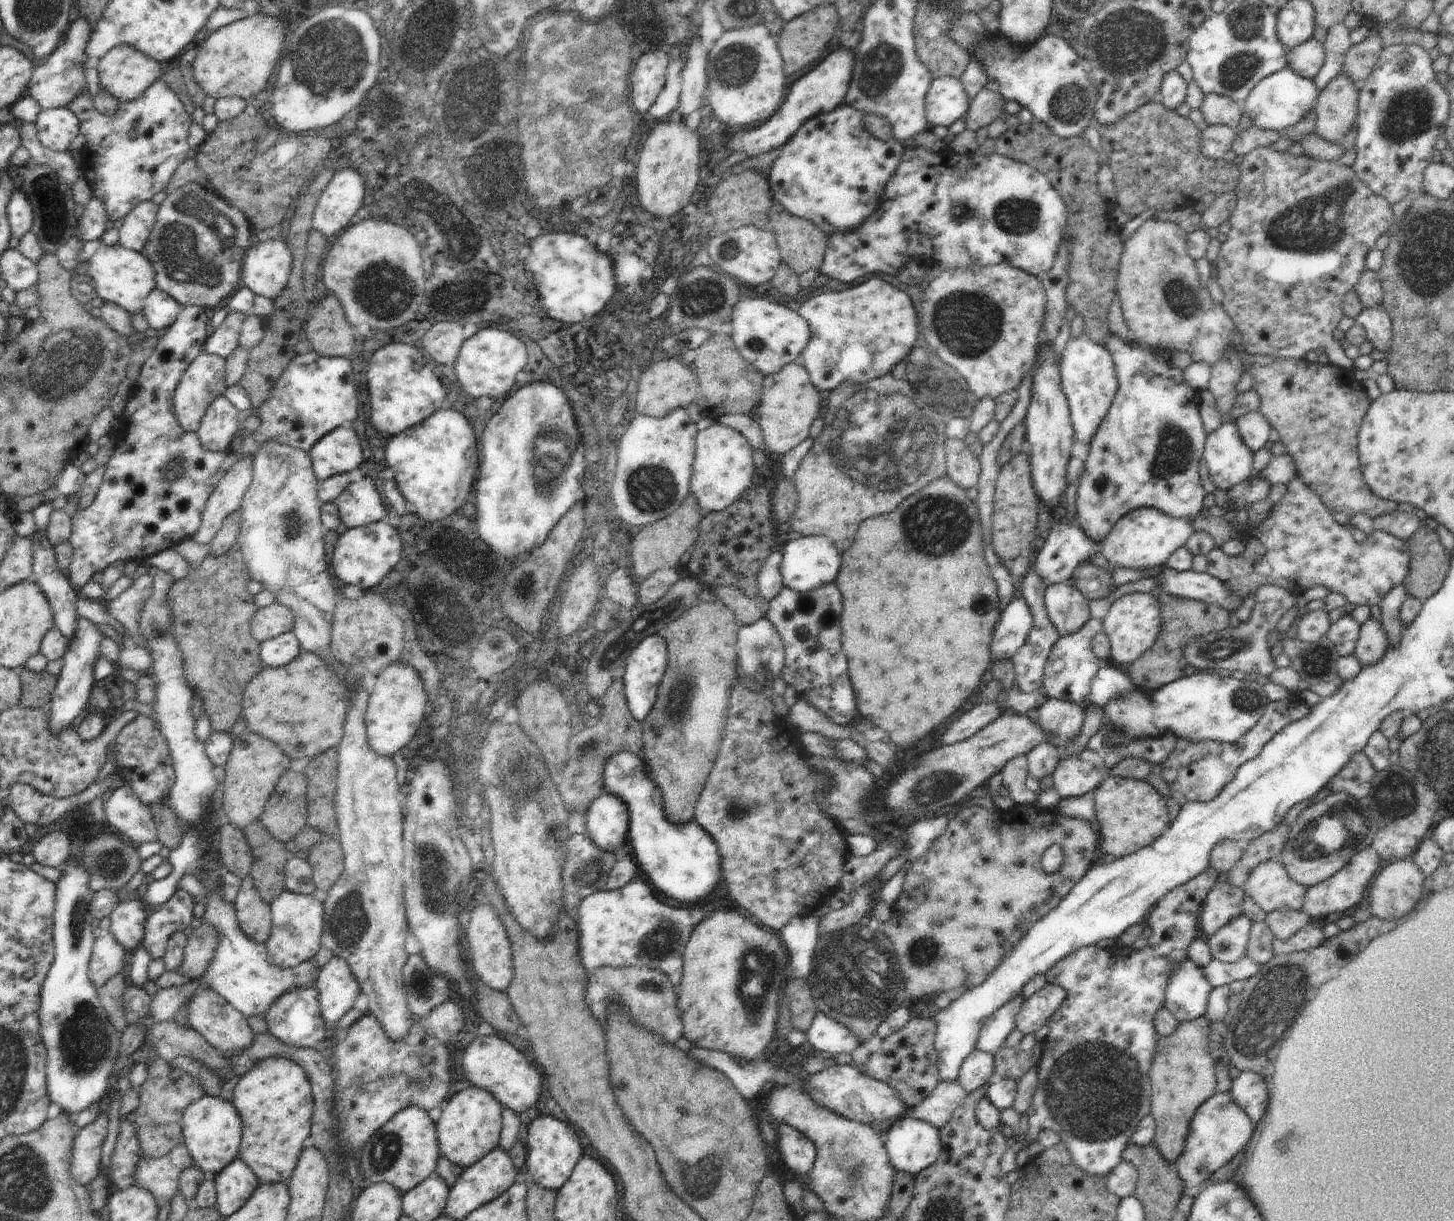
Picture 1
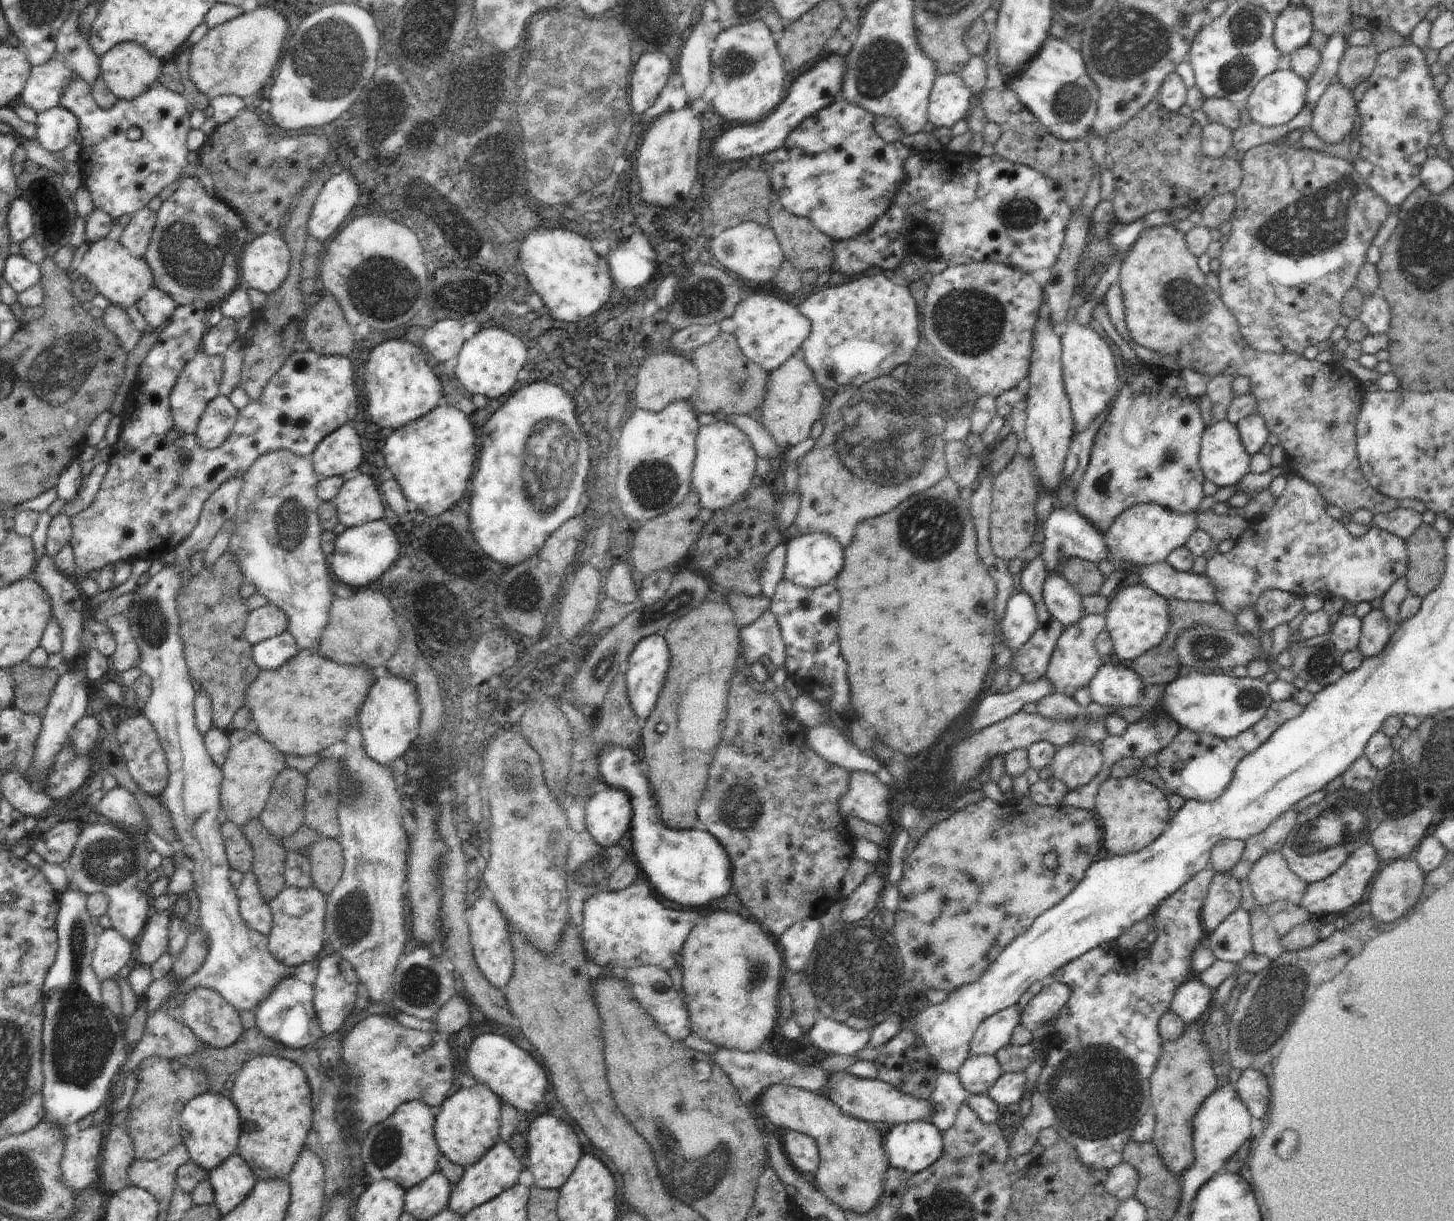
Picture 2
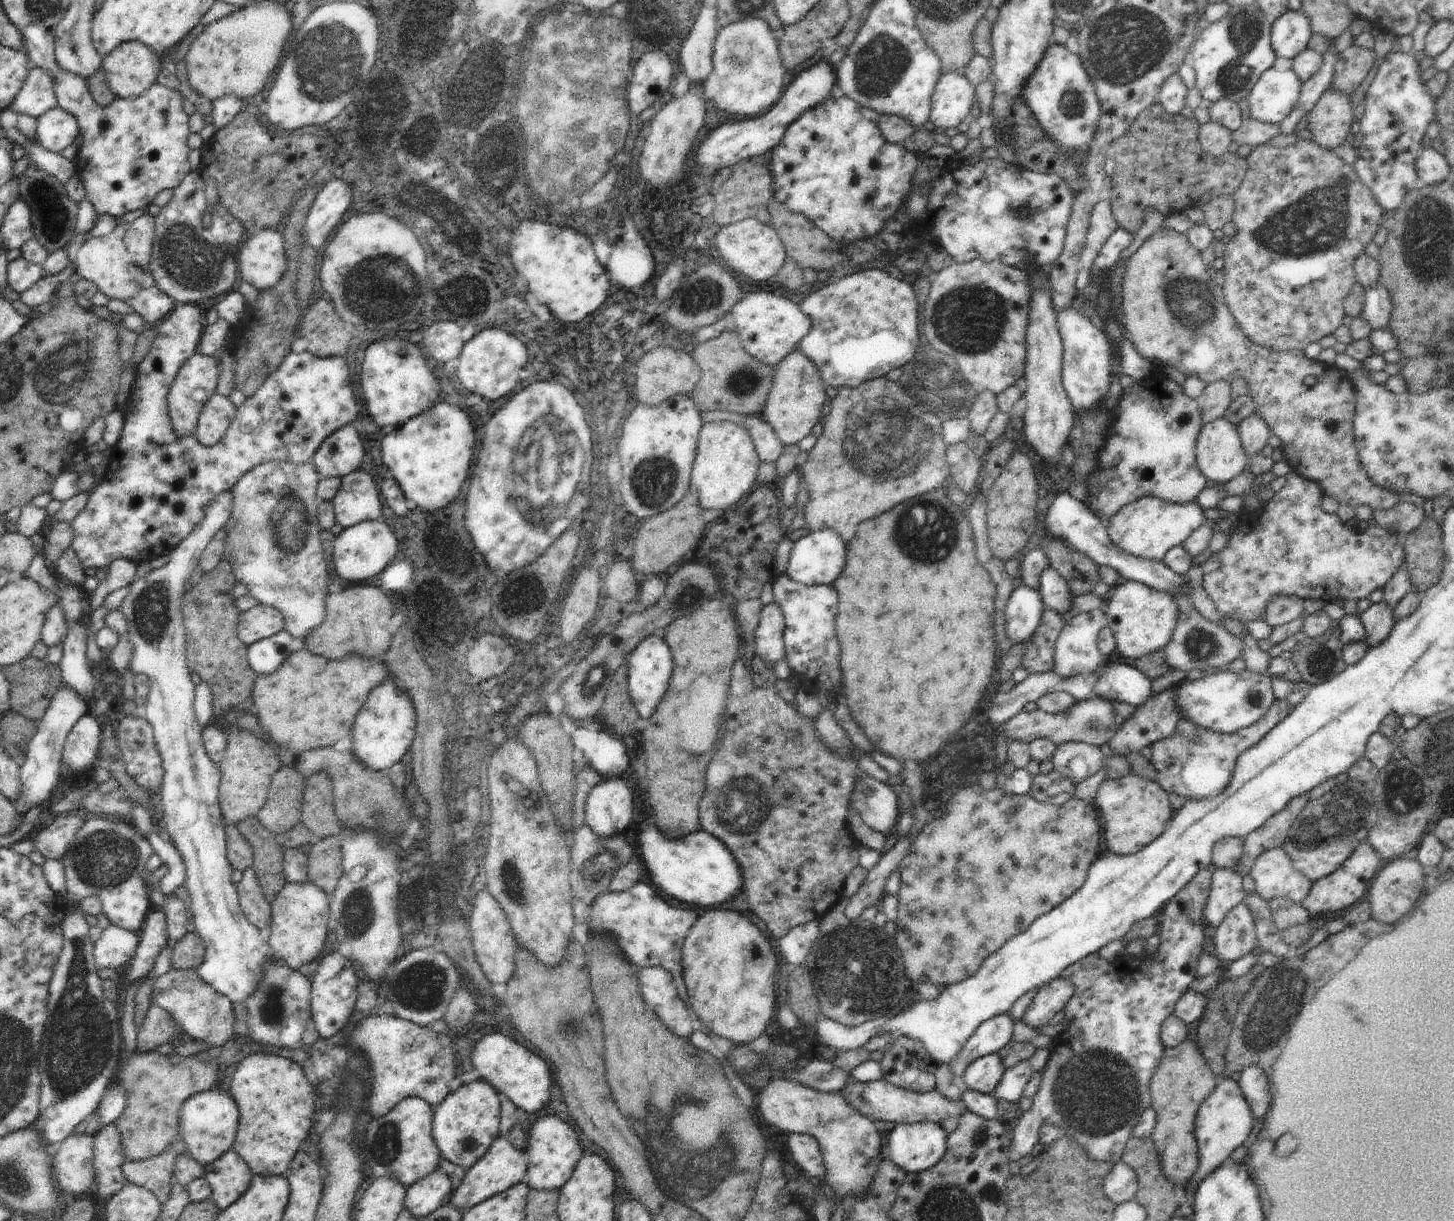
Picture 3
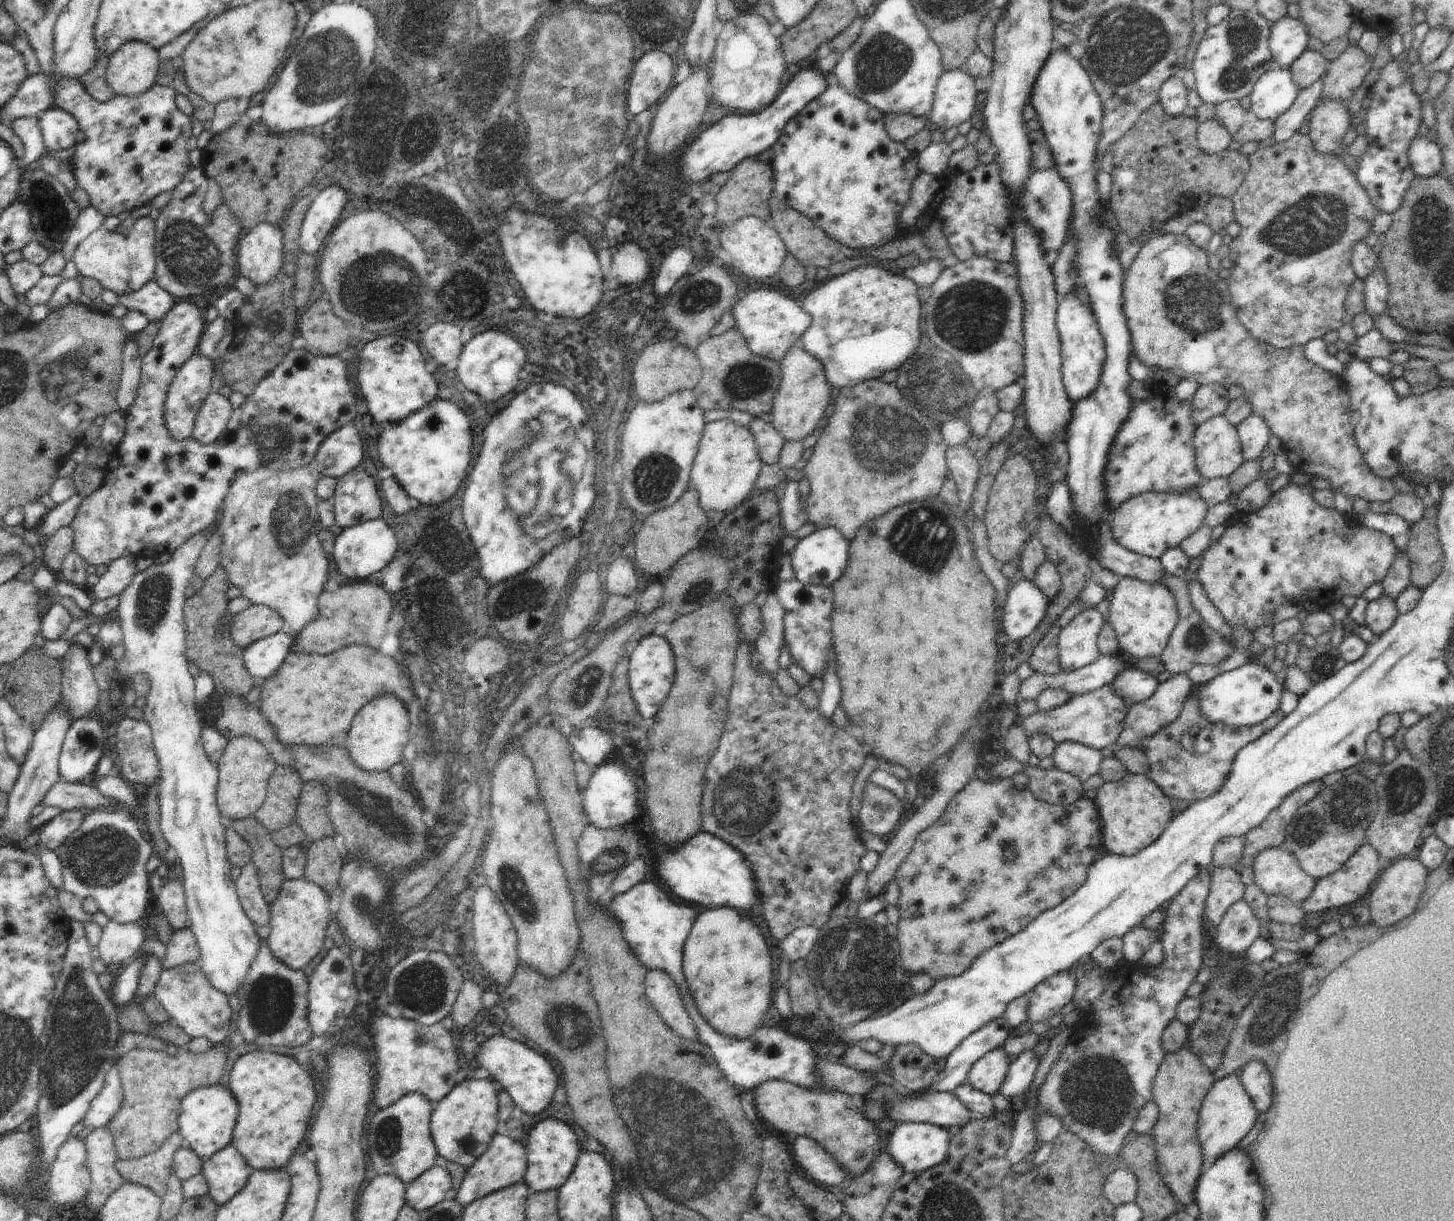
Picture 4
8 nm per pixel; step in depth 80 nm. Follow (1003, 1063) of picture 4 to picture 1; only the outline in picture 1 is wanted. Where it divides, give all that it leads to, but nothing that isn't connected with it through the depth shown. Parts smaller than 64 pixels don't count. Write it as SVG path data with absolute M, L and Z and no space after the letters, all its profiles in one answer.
M974 1049L962 1062L957 1078L958 1084L967 1093L990 1082L989 1078L995 1069L995 1055L980 1049Z

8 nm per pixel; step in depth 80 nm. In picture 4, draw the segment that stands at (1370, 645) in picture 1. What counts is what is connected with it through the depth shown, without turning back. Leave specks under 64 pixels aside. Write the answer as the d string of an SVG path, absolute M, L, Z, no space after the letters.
M1382 594L1378 599L1368 603L1363 625L1373 632L1377 640L1394 624L1398 615L1397 604Z

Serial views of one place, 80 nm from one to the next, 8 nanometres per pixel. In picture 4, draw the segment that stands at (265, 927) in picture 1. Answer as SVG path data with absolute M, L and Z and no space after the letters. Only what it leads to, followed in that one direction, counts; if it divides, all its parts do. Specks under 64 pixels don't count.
M250 861L238 872L238 880L235 882L237 895L246 916L257 926L264 927L271 919L271 907L265 901L256 865Z

